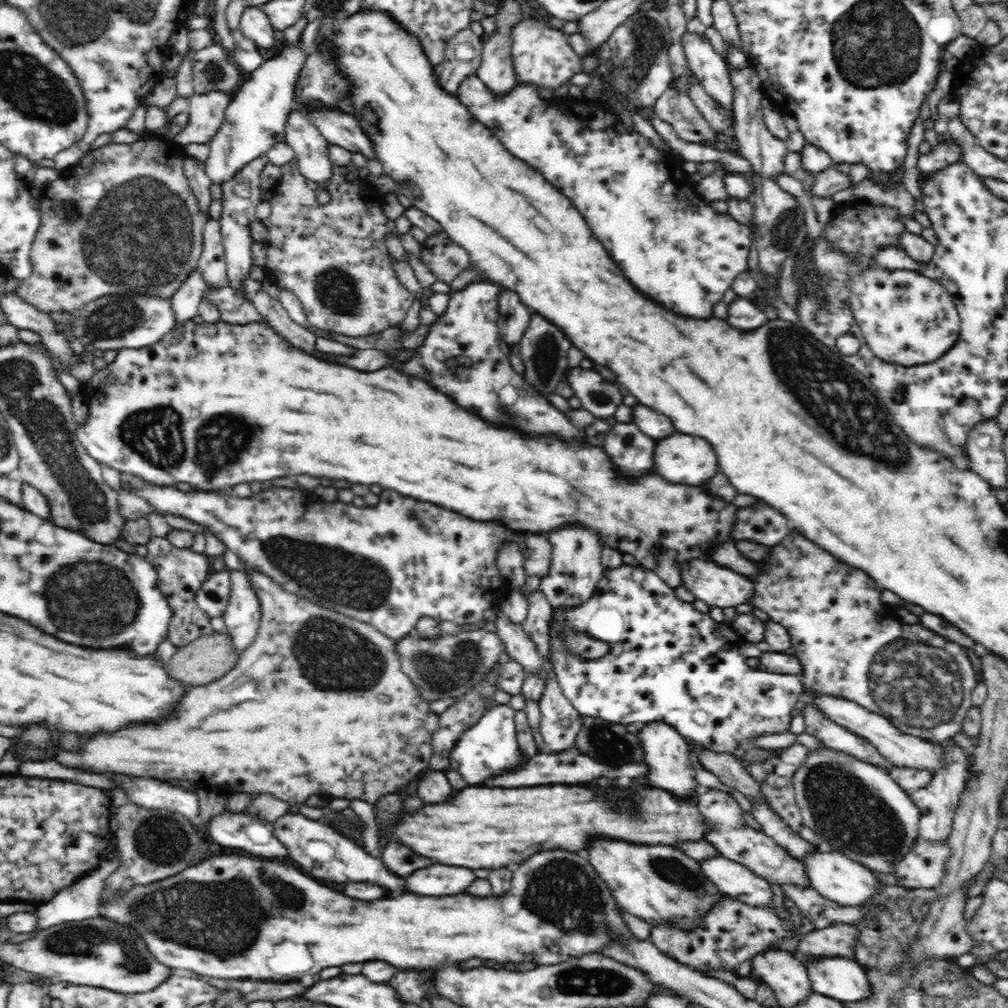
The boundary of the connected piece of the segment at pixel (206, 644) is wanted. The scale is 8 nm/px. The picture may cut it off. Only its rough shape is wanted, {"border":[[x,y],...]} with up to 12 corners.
{"border":[[227,632],[177,647],[165,666],[174,680],[210,684],[239,655]]}

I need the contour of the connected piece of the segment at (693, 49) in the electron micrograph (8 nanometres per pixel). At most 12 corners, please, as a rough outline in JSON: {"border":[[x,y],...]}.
{"border":[[698,34],[682,38],[692,74],[731,114],[733,86],[728,67]]}

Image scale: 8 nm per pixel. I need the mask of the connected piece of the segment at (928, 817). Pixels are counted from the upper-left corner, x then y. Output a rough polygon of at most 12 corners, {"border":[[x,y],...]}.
{"border":[[953,738],[947,766],[911,798],[919,836],[949,842],[970,772],[968,750]]}

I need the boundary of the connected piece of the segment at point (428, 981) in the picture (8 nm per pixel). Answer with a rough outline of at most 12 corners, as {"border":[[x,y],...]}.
{"border":[[399,970],[390,984],[404,1003],[430,994],[432,971]]}

